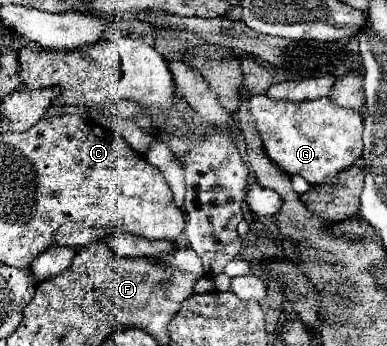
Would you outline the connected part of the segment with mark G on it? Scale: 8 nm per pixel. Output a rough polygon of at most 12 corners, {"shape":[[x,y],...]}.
{"shape":[[249,99],[267,155],[309,185],[363,153],[363,117],[333,99]]}

